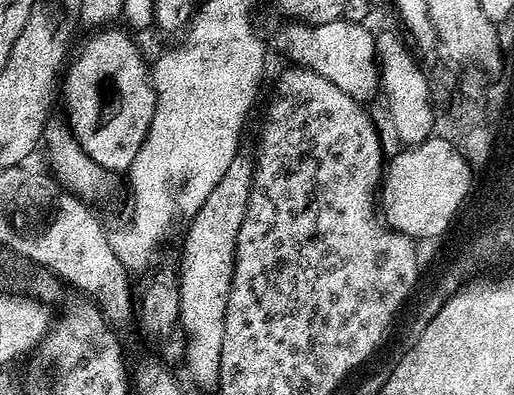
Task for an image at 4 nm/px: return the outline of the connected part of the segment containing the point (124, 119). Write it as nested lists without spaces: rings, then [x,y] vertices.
[[[105,26],[94,31],[82,42],[78,52],[76,49],[75,55],[68,61],[63,72],[63,92],[65,88],[65,108],[69,111],[67,123],[86,154],[107,171],[125,174],[135,162],[135,154],[139,154],[147,138],[147,130],[151,130],[151,118],[155,118],[157,95],[153,89],[147,60],[145,64],[136,42],[128,36],[130,33],[124,27],[117,27]]]

